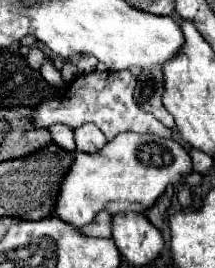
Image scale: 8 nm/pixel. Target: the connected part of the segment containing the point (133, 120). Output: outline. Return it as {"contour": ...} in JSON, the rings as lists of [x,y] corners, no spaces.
{"contour":[[[93,71],[89,75],[79,75],[69,85],[71,89],[63,99],[53,99],[41,103],[33,115],[31,121],[35,127],[51,127],[55,123],[63,123],[69,127],[81,127],[85,123],[95,123],[107,139],[117,137],[119,133],[133,131],[133,133],[153,133],[159,137],[171,137],[171,129],[167,129],[159,119],[155,119],[151,113],[143,111],[135,99],[135,77],[129,71]]]}

